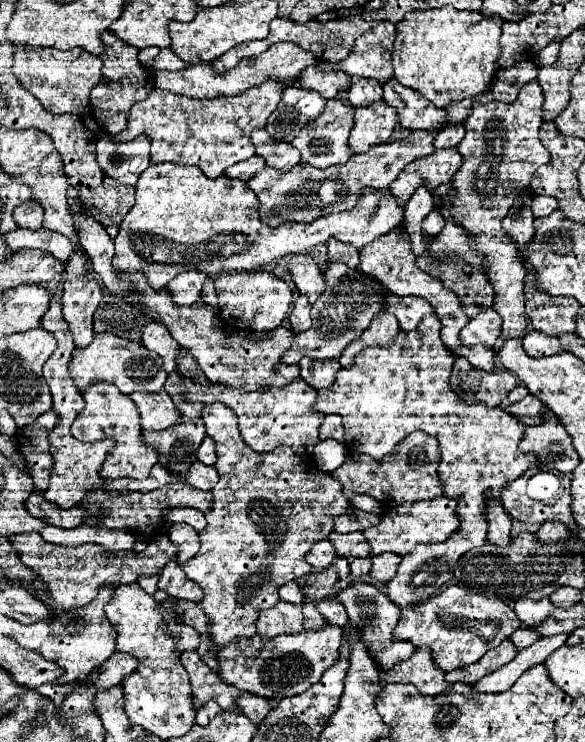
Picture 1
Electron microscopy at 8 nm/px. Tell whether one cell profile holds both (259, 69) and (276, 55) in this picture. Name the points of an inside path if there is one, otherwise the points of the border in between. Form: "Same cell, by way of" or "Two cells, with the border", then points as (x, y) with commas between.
Same cell, by way of (267, 62)

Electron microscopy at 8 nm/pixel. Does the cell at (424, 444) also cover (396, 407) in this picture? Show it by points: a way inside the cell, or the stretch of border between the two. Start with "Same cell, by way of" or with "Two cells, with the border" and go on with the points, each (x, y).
Two cells, with the border (384, 457), (390, 454), (394, 447), (411, 432), (427, 432), (427, 434), (434, 436), (439, 441), (441, 463), (438, 467), (438, 473), (442, 480)

